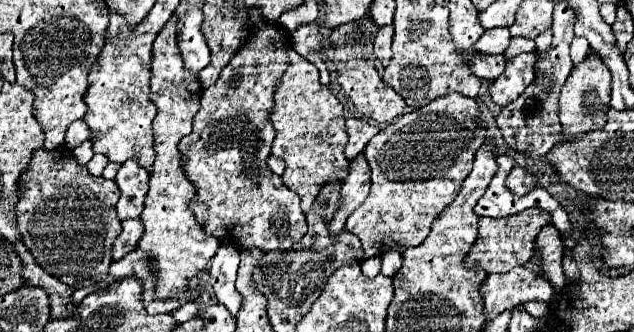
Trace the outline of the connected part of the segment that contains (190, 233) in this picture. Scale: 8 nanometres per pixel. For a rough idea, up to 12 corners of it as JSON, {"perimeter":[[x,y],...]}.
{"perimeter":[[172,17],[154,41],[156,161],[138,249],[156,297],[188,289],[220,247],[188,201],[178,143],[200,107]]}

